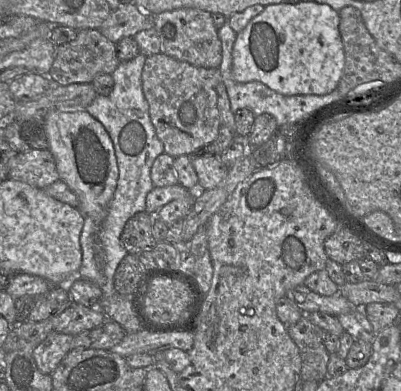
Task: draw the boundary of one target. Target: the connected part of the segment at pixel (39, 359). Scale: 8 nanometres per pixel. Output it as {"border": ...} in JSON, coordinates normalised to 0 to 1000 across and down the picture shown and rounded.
{"border":[[[130,847],[87,887],[80,905],[100,951],[127,959],[155,918],[180,895],[182,862]]]}

